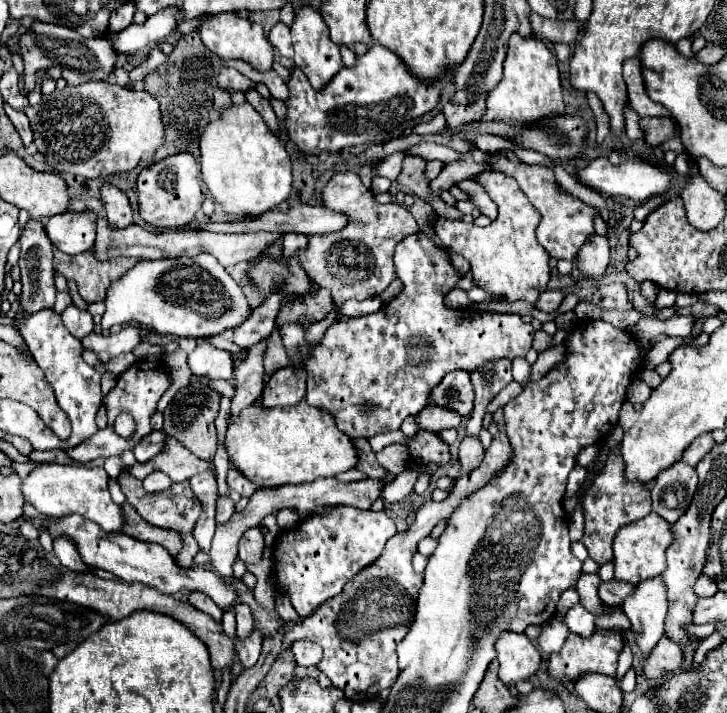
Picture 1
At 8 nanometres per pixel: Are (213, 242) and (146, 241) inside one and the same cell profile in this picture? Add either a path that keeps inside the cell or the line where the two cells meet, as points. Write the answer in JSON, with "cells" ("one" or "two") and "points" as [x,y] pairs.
{"cells":"one","points":[[179,241]]}

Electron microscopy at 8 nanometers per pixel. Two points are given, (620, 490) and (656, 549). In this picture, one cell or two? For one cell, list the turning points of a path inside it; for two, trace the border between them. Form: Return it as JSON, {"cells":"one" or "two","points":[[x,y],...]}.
{"cells":"two","points":[[613,562],[613,543],[618,530],[621,530],[628,524],[632,524],[632,522],[645,518],[653,511]]}

